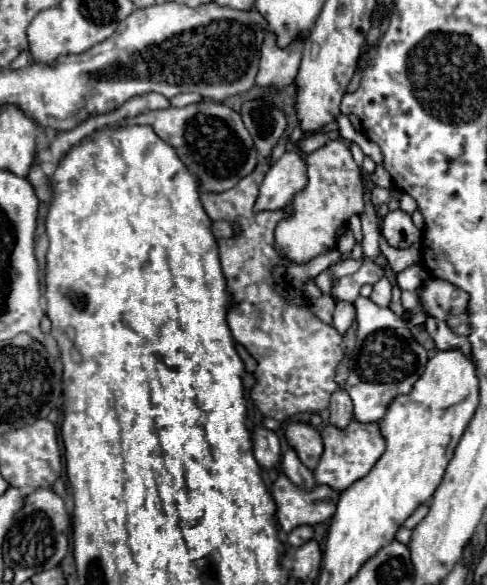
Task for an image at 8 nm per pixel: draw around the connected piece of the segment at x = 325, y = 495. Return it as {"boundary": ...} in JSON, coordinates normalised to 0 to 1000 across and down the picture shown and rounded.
{"boundary":[[[585,812],[561,826],[561,853],[569,860],[573,897],[585,911],[614,897],[651,897],[684,884],[696,856],[692,836],[676,829],[651,829],[639,839],[602,829]]]}

